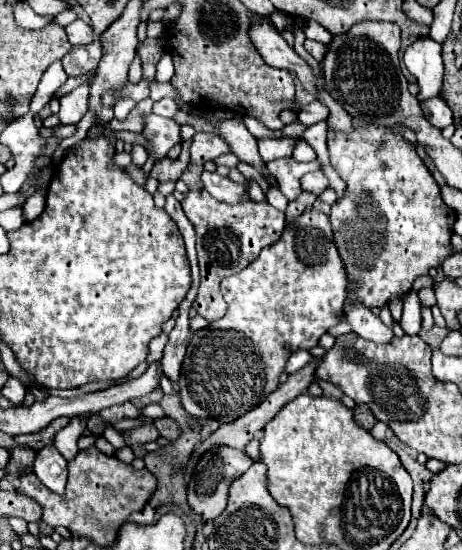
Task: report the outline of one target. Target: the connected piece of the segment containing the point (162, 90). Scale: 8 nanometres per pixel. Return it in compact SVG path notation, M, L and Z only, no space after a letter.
M153 82L150 84L149 97L154 101L158 101L164 97L171 97L175 99L177 97L177 91L173 88L170 82L168 83Z

